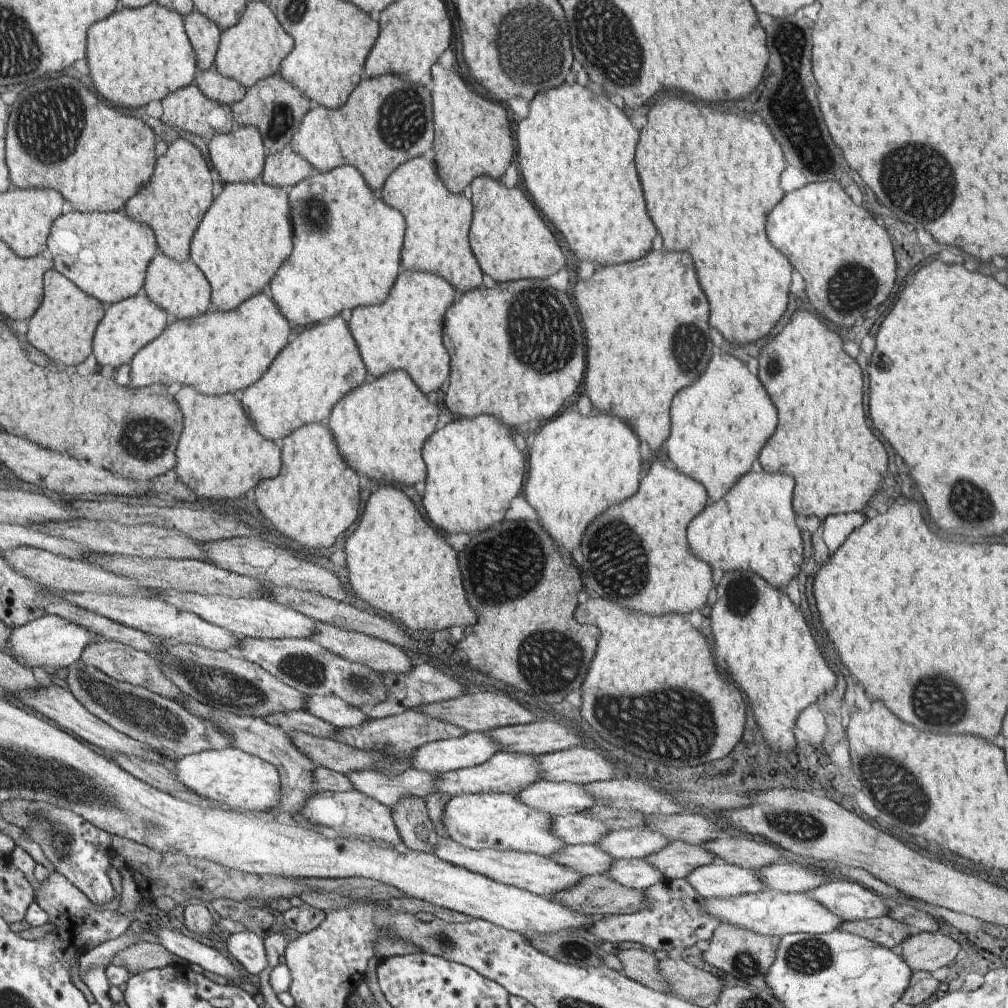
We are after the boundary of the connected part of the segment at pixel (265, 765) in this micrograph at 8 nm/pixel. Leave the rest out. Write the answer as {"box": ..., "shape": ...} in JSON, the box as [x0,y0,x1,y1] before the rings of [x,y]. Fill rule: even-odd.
{"box":[173,745,281,816],"shape":[[[228,745],[221,749],[200,751],[186,755],[174,762],[173,774],[183,784],[184,788],[195,792],[199,797],[212,801],[212,806],[232,810],[250,815],[269,816],[270,810],[274,810],[281,800],[281,775],[278,769],[269,762],[238,750]]]}

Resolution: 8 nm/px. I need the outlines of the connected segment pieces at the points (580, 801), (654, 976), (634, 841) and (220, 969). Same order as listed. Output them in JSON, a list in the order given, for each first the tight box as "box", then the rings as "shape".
[{"box":[517,780,596,815],"shape":[[[538,780],[523,788],[517,795],[522,804],[547,815],[569,815],[587,811],[596,805],[593,796],[583,789],[584,785],[555,783]]]},{"box":[617,949,669,993],"shape":[[[621,949],[617,957],[622,963],[621,973],[648,988],[668,993],[669,987],[660,976],[658,960],[643,949]]]},{"box":[595,826,669,859],"shape":[[[640,826],[610,830],[595,844],[614,859],[644,859],[669,842],[663,834]]]},{"box":[151,926,246,983],"shape":[[[154,926],[151,928],[159,938],[158,944],[184,960],[184,964],[198,964],[206,972],[225,976],[230,982],[241,983],[246,978],[241,977],[232,962],[213,947],[184,936],[180,931],[170,931]]]}]

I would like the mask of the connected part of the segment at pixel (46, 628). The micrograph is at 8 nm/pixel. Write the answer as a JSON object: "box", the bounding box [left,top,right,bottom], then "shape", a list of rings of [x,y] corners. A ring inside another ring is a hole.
{"box":[5,615,96,674],"shape":[[[46,615],[21,627],[12,628],[5,647],[10,649],[10,656],[14,656],[22,666],[30,669],[38,666],[52,673],[63,674],[67,668],[80,661],[84,648],[96,640],[95,635],[95,639],[91,638],[92,634],[62,617]]]}

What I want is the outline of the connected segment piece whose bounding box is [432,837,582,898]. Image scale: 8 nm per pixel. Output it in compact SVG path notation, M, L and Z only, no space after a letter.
M439 837L432 853L450 864L489 877L493 881L530 891L541 897L550 898L557 892L566 891L569 886L576 884L582 878L581 873L559 865L555 859L550 857L520 851L499 851L493 848L468 848L450 837Z

